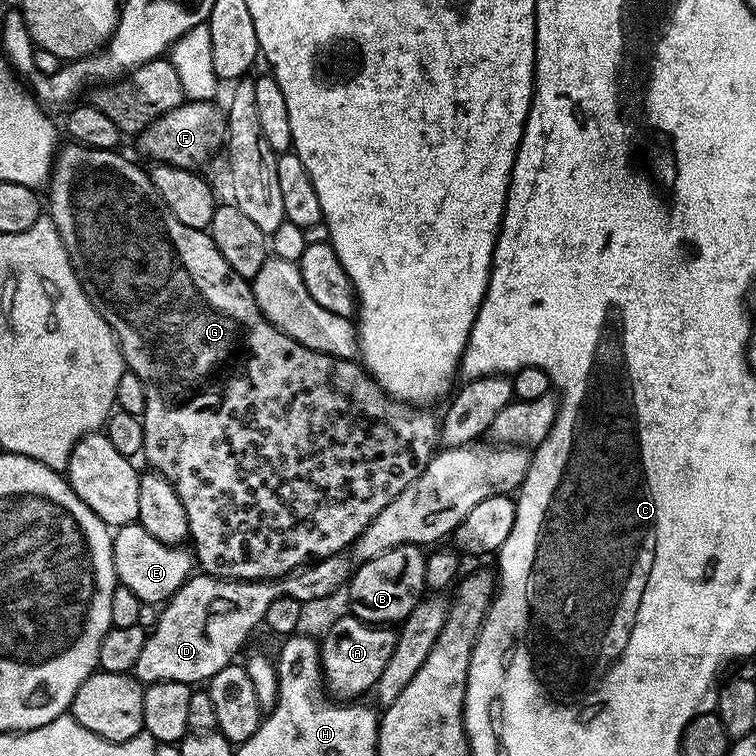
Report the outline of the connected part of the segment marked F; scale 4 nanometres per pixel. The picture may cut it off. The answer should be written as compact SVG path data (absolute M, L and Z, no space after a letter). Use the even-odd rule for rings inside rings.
M189 99L174 110L162 114L135 137L136 144L156 164L199 169L226 144L226 116L212 100Z

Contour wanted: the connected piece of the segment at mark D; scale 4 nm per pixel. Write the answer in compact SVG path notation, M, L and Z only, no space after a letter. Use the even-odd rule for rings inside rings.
M344 554L328 556L324 560L309 563L275 580L221 580L219 576L193 575L159 609L161 612L156 620L156 629L148 632L146 646L142 646L142 658L134 669L136 679L145 686L158 682L203 685L211 680L214 674L218 674L218 670L222 670L237 659L236 651L247 642L248 635L256 627L260 628L264 624L266 610L279 596L289 596L303 606L308 606L311 600L320 600L323 596L330 595L335 588L343 589L350 576L346 557Z

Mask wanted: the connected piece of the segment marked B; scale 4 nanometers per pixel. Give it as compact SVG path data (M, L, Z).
M399 544L396 548L387 548L382 554L363 561L360 569L353 571L350 583L347 585L348 608L351 615L357 616L359 620L365 620L367 624L377 626L396 626L405 620L415 610L425 595L424 575L426 574L426 552L423 547L414 544Z

